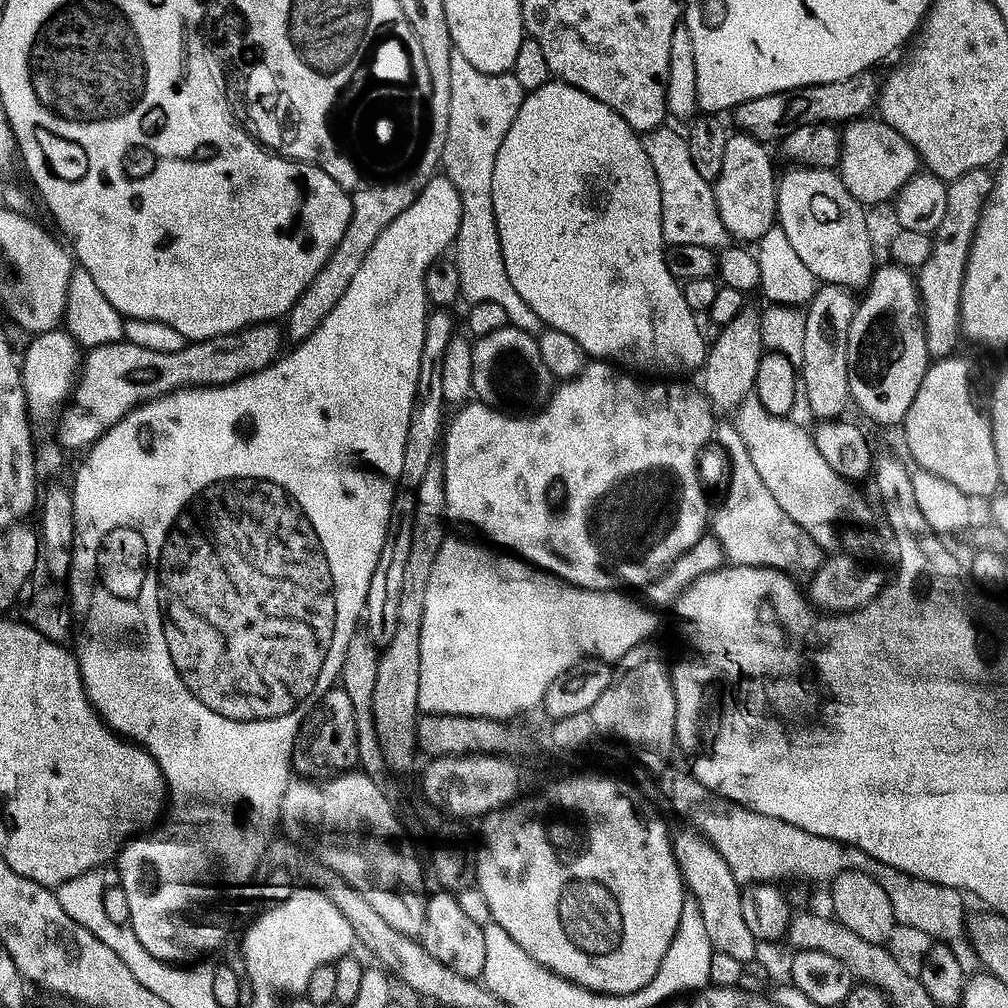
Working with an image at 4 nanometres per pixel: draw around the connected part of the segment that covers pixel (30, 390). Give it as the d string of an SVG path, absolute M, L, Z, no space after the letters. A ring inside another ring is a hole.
M64 330L44 332L32 341L20 364L20 387L24 392L28 417L33 423L55 421L71 397L82 352L75 338Z

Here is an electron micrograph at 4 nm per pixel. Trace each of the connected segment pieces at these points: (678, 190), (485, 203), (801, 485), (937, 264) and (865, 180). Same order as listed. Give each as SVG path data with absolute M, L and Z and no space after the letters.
M669 126L655 128L652 132L643 133L642 139L646 158L650 158L650 166L654 166L654 174L658 174L658 190L662 194L662 234L664 243L668 246L689 244L690 246L706 246L720 250L729 243L730 237L716 206L716 194L713 185L694 167L690 158L690 146L687 135L683 131L675 132Z
M460 52L450 54L450 126L446 130L446 146L442 150L440 162L443 175L454 182L458 196L462 198L462 218L454 241L454 259L458 266L460 281L462 281L461 297L465 301L468 299L469 305L478 302L498 302L498 306L506 309L506 318L511 327L536 334L542 328L538 314L534 314L534 310L526 306L526 301L519 296L518 290L514 290L510 282L510 274L506 274L506 262L502 258L502 246L494 218L494 194L492 193L494 156L498 154L498 146L502 146L502 138L506 138L506 130L510 130L510 122L514 122L525 95L524 87L520 85L518 78L514 78L508 72L482 73Z
M755 395L748 396L739 408L735 409L734 427L736 433L746 442L746 450L750 454L750 462L758 470L762 482L766 482L770 494L774 494L774 502L814 538L814 542L822 550L837 547L838 529L836 523L851 512L860 512L864 508L864 500L855 492L849 481L840 477L830 468L829 463L819 454L812 433L808 428L799 428L792 418L775 416L768 413L762 402Z
M988 168L970 170L956 180L947 181L946 214L938 222L932 236L930 258L915 273L916 289L920 292L920 310L924 314L924 333L929 357L943 358L957 351L956 343L961 343L960 295L966 262L970 254L972 239L980 221L980 212L988 195L992 193L994 176Z
M861 118L843 125L840 134L840 163L838 165L838 175L840 181L850 190L850 194L859 204L871 206L871 204L880 204L883 200L891 201L896 193L906 186L906 182L911 176L916 175L921 167L920 157L917 156L914 146L898 134L883 120L879 118Z

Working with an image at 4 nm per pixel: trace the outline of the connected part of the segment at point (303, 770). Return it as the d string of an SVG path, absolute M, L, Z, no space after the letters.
M334 686L319 696L298 730L292 751L292 772L300 778L321 781L330 776L339 776L341 772L353 771L359 758L354 702L350 702L350 694L346 694L344 687Z

